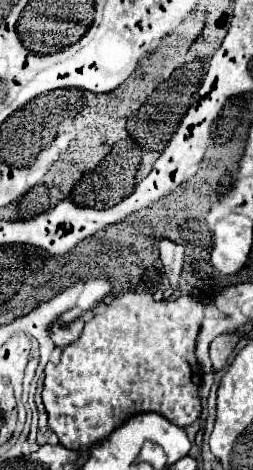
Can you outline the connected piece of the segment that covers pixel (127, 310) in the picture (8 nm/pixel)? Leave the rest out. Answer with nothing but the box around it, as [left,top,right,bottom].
[43,291,203,451]

